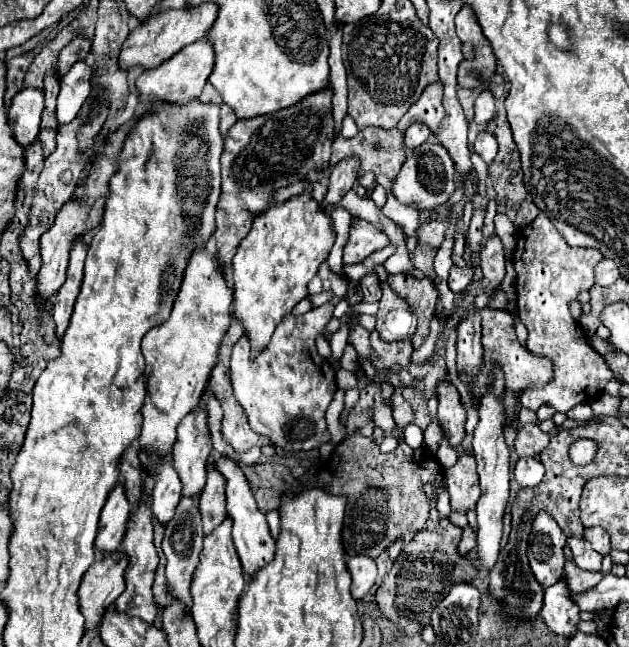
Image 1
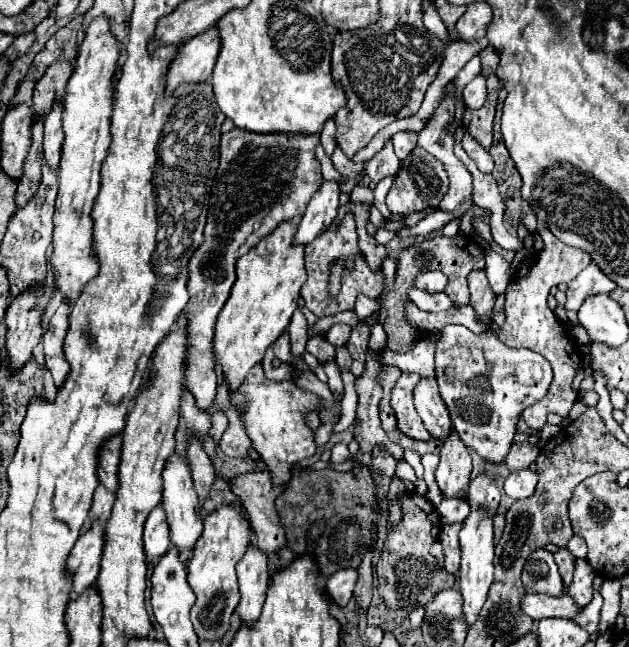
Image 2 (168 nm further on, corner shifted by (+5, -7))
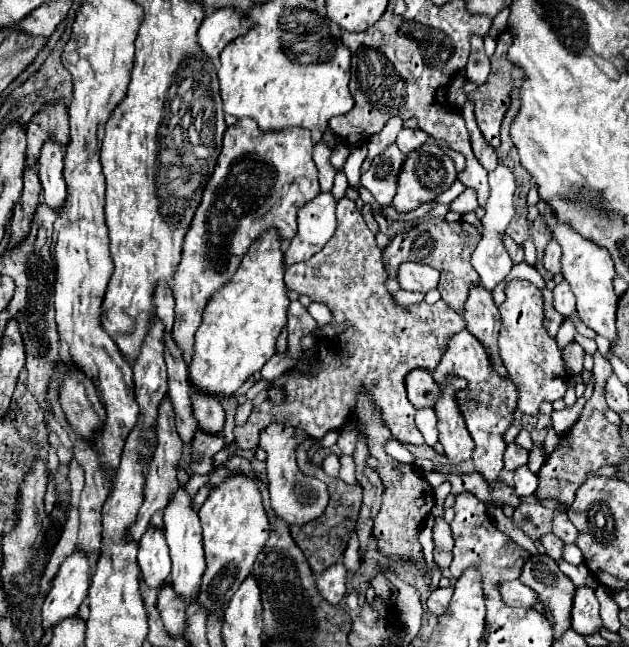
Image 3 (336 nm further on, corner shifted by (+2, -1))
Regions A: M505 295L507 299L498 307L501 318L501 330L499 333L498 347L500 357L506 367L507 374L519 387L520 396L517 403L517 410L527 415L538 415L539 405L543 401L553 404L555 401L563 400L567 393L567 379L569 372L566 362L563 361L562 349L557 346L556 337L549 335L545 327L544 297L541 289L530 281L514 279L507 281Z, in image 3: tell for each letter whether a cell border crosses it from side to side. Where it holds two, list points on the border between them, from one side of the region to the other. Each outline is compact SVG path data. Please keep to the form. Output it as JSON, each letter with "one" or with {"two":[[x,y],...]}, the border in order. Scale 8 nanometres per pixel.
{"A":"one"}

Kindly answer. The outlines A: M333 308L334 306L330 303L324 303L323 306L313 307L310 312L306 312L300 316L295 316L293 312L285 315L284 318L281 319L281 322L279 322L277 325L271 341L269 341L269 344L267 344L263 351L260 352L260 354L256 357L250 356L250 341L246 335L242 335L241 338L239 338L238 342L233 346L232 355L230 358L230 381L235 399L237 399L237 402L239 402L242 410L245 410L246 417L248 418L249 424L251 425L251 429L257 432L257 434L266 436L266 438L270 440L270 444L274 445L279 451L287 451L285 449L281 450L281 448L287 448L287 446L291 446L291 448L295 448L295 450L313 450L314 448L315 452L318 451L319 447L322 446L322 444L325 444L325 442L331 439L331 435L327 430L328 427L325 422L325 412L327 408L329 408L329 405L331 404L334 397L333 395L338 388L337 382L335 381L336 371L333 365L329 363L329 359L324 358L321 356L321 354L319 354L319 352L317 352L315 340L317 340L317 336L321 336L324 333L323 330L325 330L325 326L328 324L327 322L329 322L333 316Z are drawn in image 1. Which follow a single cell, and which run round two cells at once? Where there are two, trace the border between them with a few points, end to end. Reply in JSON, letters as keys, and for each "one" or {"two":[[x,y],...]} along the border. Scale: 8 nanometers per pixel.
{"A":"one"}

